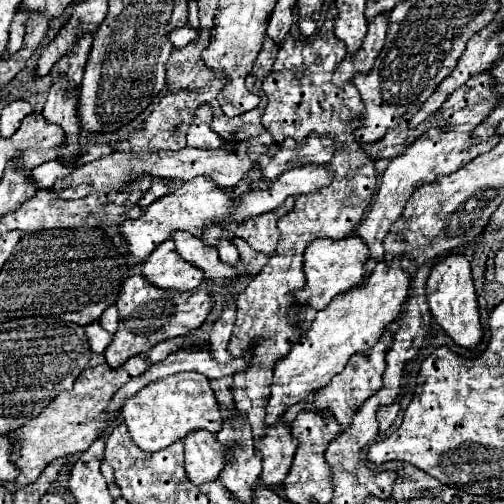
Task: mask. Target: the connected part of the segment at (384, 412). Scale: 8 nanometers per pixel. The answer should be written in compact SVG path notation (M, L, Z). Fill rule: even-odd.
M398 403L378 409L378 421L380 421L380 431L382 431L382 433L388 431L388 429L394 425L394 421L396 421L396 417L398 417L398 411L400 411L400 405L398 405Z

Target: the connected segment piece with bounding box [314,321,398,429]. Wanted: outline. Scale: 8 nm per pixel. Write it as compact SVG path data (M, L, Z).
M396 321L390 323L388 329L386 329L386 333L382 335L382 339L372 349L368 349L368 353L364 353L364 355L356 353L348 361L348 365L346 365L346 369L342 373L338 373L336 377L332 377L332 381L326 387L322 387L320 391L316 391L316 395L314 395L314 409L320 411L320 413L324 413L324 417L334 417L342 425L342 429L348 429L352 425L352 417L364 405L364 401L368 397L372 397L376 391L380 391L382 373L386 369L384 355L386 355L388 345L392 343L392 331L396 331L396 329L398 329L398 323Z

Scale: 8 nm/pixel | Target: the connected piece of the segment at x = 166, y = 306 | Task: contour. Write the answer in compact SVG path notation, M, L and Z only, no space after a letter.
M140 273L132 275L122 285L120 295L116 299L116 307L120 313L120 327L118 327L116 335L112 337L112 343L104 351L106 363L110 367L120 367L130 357L136 357L136 355L152 349L160 341L188 335L190 331L198 329L206 321L212 305L214 305L214 301L212 301L210 289L204 285L190 289L190 291L168 291L168 289L154 287Z

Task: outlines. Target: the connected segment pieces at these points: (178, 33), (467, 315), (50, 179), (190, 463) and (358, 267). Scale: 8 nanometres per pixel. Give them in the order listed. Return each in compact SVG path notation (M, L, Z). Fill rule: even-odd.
M188 25L182 27L182 29L176 29L176 31L172 33L172 37L170 37L172 47L174 47L174 49L182 49L182 47L186 47L190 41L194 41L196 35L198 35L198 29L190 29Z
M448 255L432 267L432 275L426 283L426 299L430 313L456 345L464 349L476 349L480 345L484 329L480 325L478 299L470 277L470 263L464 259L464 255Z
M52 161L52 163L44 163L42 167L36 167L30 171L32 179L36 181L36 185L40 189L52 189L52 185L58 181L58 179L64 179L68 177L72 171L72 167L62 167L60 161Z
M194 431L184 437L186 453L186 473L196 485L216 481L226 465L222 445L210 431Z
M356 235L344 237L340 241L332 239L316 239L306 247L304 253L304 273L306 273L306 287L296 291L296 299L306 303L308 307L320 311L324 309L336 295L352 289L362 281L366 275L364 261L368 261L368 247Z

